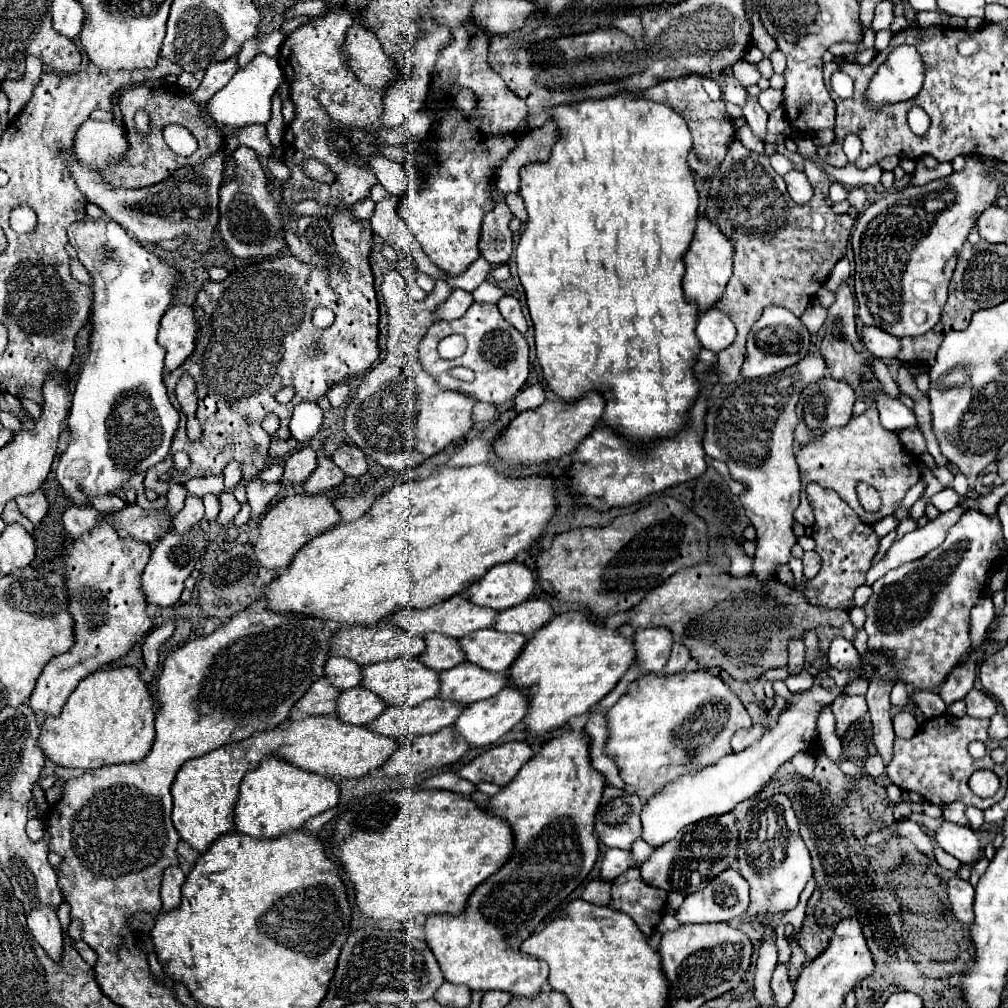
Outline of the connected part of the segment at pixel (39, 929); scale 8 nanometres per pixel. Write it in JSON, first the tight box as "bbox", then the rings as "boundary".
{"bbox":[28,906,62,960],"boundary":[[[40,906],[32,908],[28,914],[28,930],[36,938],[36,942],[54,958],[60,960],[62,956],[62,926],[56,916],[56,908]]]}

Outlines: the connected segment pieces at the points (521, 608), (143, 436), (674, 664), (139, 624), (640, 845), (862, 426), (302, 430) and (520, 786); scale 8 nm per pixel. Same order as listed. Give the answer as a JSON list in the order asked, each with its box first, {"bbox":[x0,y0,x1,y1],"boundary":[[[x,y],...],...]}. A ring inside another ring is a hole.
[{"bbox":[494,598,554,638],"boundary":[[[532,598],[524,604],[518,604],[516,608],[508,608],[498,614],[494,628],[500,632],[518,632],[526,638],[532,638],[538,628],[542,628],[550,618],[554,616],[554,610],[548,600],[544,598]]]},{"bbox":[56,218,178,506],"boundary":[[[86,218],[74,222],[68,230],[70,244],[76,246],[78,258],[94,278],[94,304],[92,304],[92,338],[90,354],[82,366],[74,390],[72,408],[66,418],[66,450],[58,456],[56,478],[64,494],[76,506],[90,506],[96,496],[118,494],[138,472],[138,466],[156,466],[170,452],[172,436],[178,428],[178,410],[166,396],[162,382],[164,348],[158,346],[158,324],[172,302],[174,284],[178,282],[178,270],[158,260],[152,252],[142,248],[138,240],[126,234],[122,226],[110,218]]]},{"bbox":[662,644,692,674],"boundary":[[[674,644],[674,646],[672,646],[670,660],[668,660],[668,664],[664,666],[662,674],[676,674],[676,672],[682,672],[690,660],[692,660],[692,656],[690,656],[688,648],[684,648],[684,644]]]},{"bbox":[30,524,152,716],"boundary":[[[102,524],[92,532],[76,538],[66,556],[66,586],[70,592],[70,614],[76,628],[76,644],[70,652],[54,656],[42,670],[36,690],[30,698],[30,708],[36,716],[58,716],[62,704],[72,690],[90,672],[122,658],[136,640],[152,628],[146,616],[146,596],[140,588],[140,576],[148,564],[150,546],[136,540],[118,538],[112,526]]]},{"bbox":[632,838,654,866],"boundary":[[[638,838],[636,842],[634,842],[634,846],[632,846],[632,854],[636,854],[634,858],[638,860],[638,864],[636,866],[640,866],[648,856],[650,856],[650,852],[652,852],[654,848],[652,848],[652,844],[648,844],[646,840],[642,840],[642,838]]]},{"bbox":[796,406,920,524],"boundary":[[[870,406],[864,414],[854,416],[844,428],[828,430],[820,440],[808,442],[796,448],[796,462],[800,468],[802,486],[806,488],[808,482],[818,482],[824,488],[832,488],[840,494],[844,502],[852,506],[852,510],[866,522],[872,524],[884,516],[892,514],[892,508],[904,498],[908,488],[912,488],[920,478],[918,458],[904,450],[900,438],[880,424],[880,414],[876,406]],[[864,482],[878,490],[882,498],[882,506],[878,512],[868,512],[862,508],[858,500],[856,486]]]},{"bbox":[290,402,322,442],"boundary":[[[302,402],[294,408],[292,420],[290,420],[292,438],[296,438],[300,442],[312,440],[314,436],[318,436],[320,426],[322,426],[322,410],[318,408],[318,404]]]},{"bbox":[424,728,606,998],"boundary":[[[568,728],[568,730],[562,732],[560,736],[548,740],[548,742],[544,742],[544,744],[540,746],[540,750],[520,768],[520,772],[516,774],[516,778],[514,778],[506,788],[502,788],[496,796],[492,796],[488,810],[490,810],[494,816],[506,818],[508,824],[512,826],[514,838],[516,838],[514,852],[512,852],[508,864],[506,864],[502,870],[498,870],[496,874],[492,874],[486,882],[482,882],[482,884],[472,892],[472,896],[470,896],[470,900],[468,900],[468,906],[466,906],[466,910],[464,910],[460,916],[452,916],[452,914],[432,914],[432,916],[428,916],[426,926],[424,926],[426,942],[428,942],[428,946],[432,948],[436,960],[438,960],[438,964],[440,964],[440,970],[444,972],[444,978],[446,978],[448,982],[452,982],[452,984],[462,984],[462,986],[468,986],[470,990],[482,990],[482,992],[486,992],[486,990],[502,990],[502,992],[508,992],[508,994],[520,996],[520,998],[536,998],[536,996],[542,992],[542,986],[546,984],[546,978],[548,978],[548,964],[543,960],[522,953],[522,951],[520,951],[520,944],[522,944],[530,934],[536,932],[536,928],[538,928],[538,924],[544,920],[544,916],[546,916],[548,912],[552,912],[562,900],[566,900],[566,898],[570,896],[570,892],[572,892],[574,888],[578,888],[578,886],[582,884],[582,880],[588,876],[588,872],[594,868],[594,862],[596,862],[596,856],[598,856],[598,840],[596,840],[596,836],[594,836],[594,814],[596,814],[596,808],[598,808],[598,804],[600,804],[600,800],[602,800],[604,786],[606,786],[606,776],[600,774],[598,770],[594,770],[592,760],[590,760],[590,736],[586,734],[586,730],[576,732],[576,730]]]}]

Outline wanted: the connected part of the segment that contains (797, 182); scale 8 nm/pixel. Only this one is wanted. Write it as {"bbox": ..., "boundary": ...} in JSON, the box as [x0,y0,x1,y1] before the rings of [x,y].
{"bbox":[784,170,814,204],"boundary":[[[790,170],[788,174],[784,174],[784,182],[788,188],[788,194],[792,196],[794,202],[798,204],[806,204],[813,197],[814,190],[806,178],[804,172],[798,170]]]}

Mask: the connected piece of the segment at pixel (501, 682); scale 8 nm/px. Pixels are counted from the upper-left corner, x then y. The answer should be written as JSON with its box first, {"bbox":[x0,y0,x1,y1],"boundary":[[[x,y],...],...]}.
{"bbox":[440,662,510,704],"boundary":[[[462,662],[450,670],[440,672],[440,696],[462,704],[472,704],[496,696],[510,684],[508,672],[484,672],[476,664]]]}

